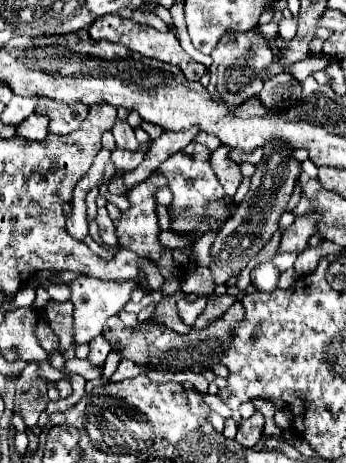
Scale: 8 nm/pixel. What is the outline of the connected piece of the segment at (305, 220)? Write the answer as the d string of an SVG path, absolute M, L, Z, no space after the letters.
M302 214L302 218L296 218L284 232L280 252L302 252L308 238L314 234L314 226L318 226L318 214Z

